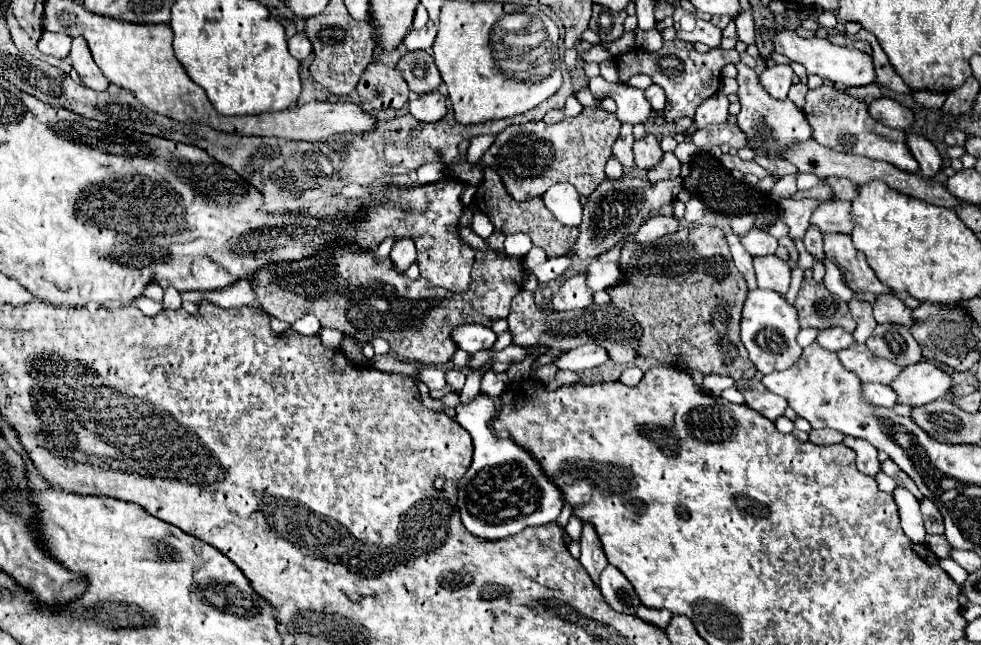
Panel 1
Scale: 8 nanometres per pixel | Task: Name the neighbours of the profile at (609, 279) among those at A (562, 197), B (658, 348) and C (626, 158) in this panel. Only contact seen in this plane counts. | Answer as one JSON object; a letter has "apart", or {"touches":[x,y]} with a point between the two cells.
{"A":"apart","B":{"touches":[624,275]},"C":"apart"}

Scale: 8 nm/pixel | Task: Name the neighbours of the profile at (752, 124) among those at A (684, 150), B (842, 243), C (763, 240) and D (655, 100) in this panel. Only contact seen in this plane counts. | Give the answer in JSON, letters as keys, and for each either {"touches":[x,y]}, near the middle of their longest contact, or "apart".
{"A":"apart","B":"apart","C":"apart","D":"apart"}

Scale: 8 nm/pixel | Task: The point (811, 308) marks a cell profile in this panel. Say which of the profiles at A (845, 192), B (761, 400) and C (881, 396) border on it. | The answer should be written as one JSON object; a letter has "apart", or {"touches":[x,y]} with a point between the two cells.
{"A":"apart","B":"apart","C":"apart"}

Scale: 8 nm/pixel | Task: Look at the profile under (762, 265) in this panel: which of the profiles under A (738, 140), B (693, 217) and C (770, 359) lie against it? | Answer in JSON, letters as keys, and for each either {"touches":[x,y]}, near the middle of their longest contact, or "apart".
{"A":"apart","B":"apart","C":{"touches":[773,290]}}

